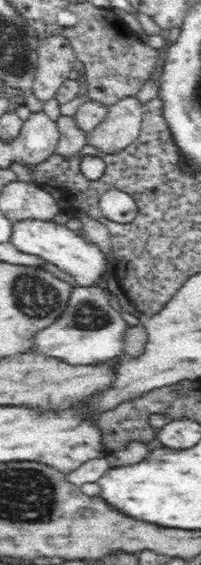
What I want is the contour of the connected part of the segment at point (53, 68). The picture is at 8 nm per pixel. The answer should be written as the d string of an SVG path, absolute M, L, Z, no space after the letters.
M62 34L41 39L37 53L39 64L33 91L39 99L49 102L54 99L63 82L69 80L71 70L77 62L77 55L70 39Z

